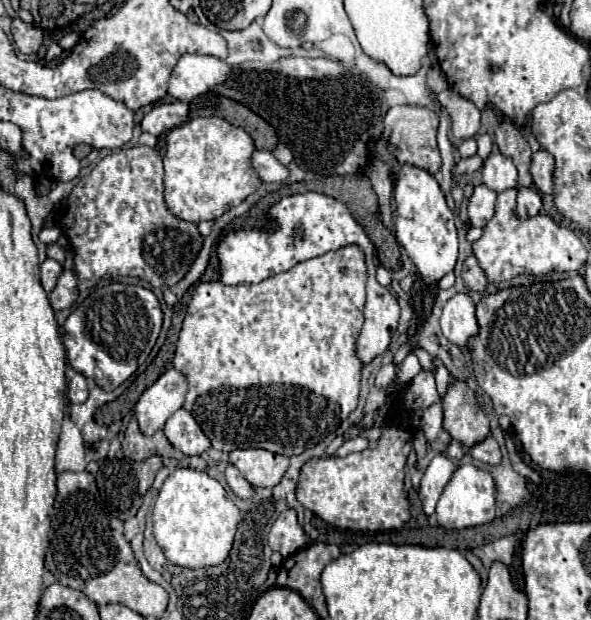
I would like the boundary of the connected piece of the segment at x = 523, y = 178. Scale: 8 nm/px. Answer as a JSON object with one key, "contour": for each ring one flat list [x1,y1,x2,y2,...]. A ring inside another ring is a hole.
{"contour":[[501,123,495,131,495,143,505,157,511,157,517,171,519,171,519,187,531,187,529,163,531,163,531,149,520,130,511,123]]}

